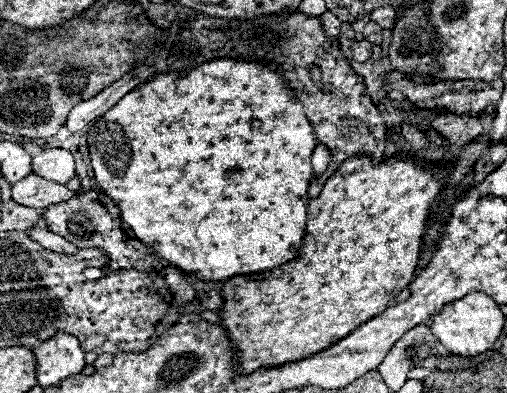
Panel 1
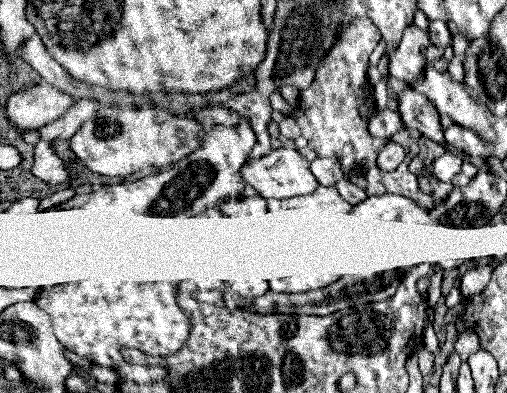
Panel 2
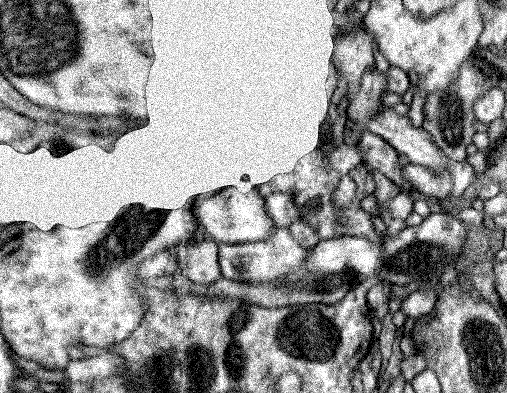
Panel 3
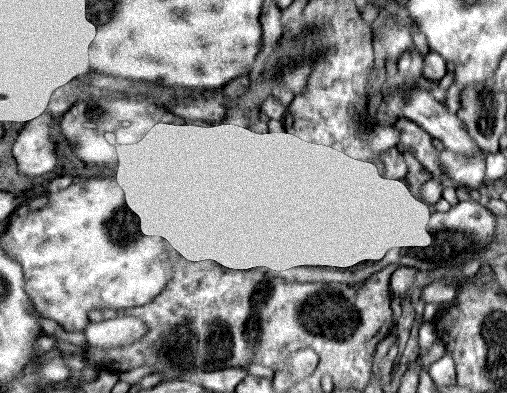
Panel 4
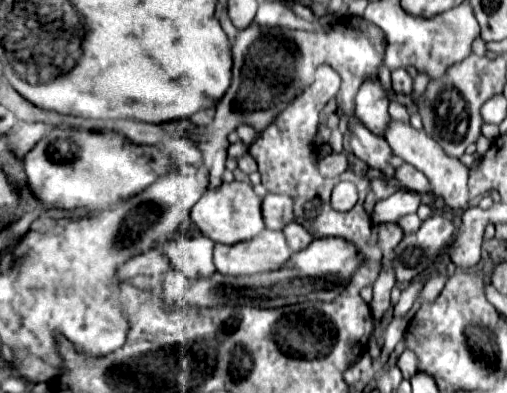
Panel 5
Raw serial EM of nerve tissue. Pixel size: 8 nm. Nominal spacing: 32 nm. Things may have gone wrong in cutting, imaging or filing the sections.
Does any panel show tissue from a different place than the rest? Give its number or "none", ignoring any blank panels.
1

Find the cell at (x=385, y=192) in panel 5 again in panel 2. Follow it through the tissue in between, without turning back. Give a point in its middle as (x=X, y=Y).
(x=430, y=151)

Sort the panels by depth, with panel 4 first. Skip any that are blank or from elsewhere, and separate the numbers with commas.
4, 3, 2, 5

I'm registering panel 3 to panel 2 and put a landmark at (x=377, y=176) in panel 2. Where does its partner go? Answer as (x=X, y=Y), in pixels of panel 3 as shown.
(x=329, y=215)

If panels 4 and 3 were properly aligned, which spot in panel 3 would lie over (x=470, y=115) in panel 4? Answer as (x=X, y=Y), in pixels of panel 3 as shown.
(x=436, y=126)

